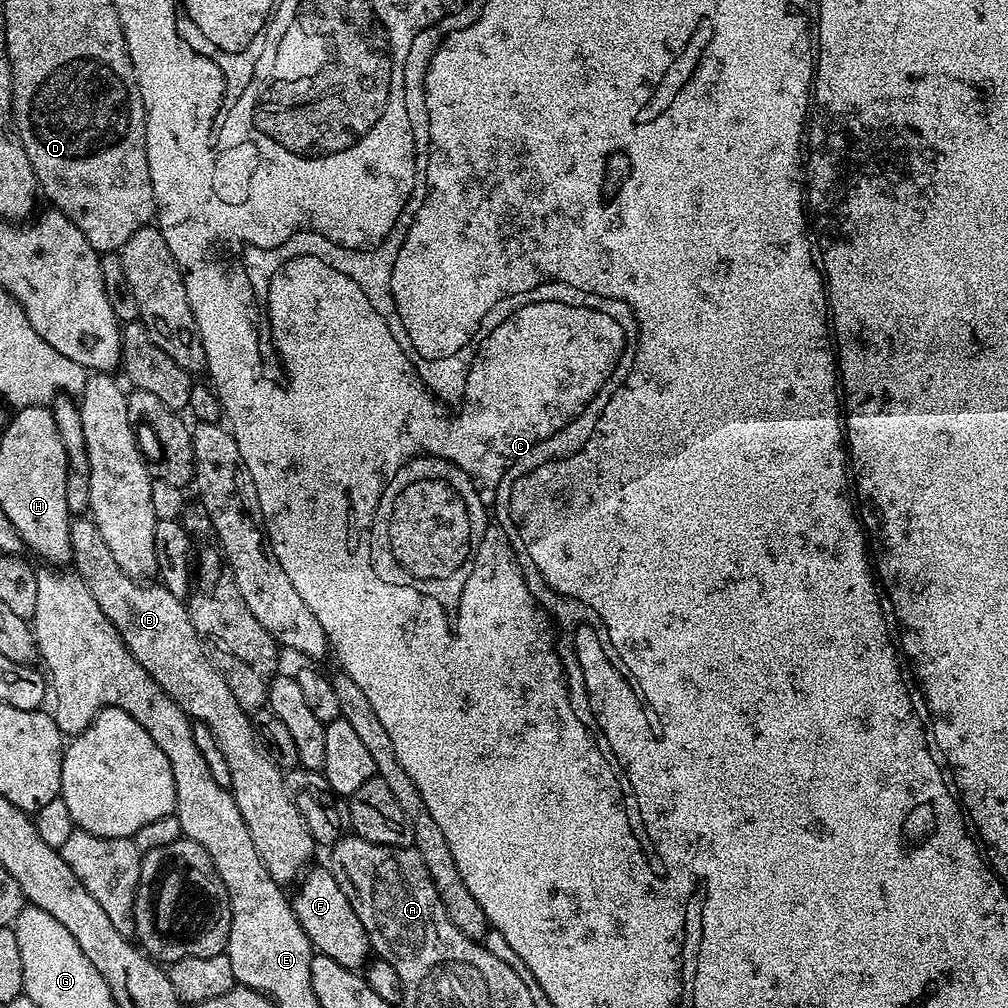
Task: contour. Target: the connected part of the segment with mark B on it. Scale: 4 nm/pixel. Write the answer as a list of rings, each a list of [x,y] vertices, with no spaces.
[[[91,518],[72,520],[72,564],[76,575],[82,578],[84,587],[90,590],[90,594],[94,594],[94,602],[102,606],[102,614],[106,614],[108,621],[118,630],[128,652],[134,654],[134,658],[150,674],[150,678],[154,678],[154,682],[158,682],[158,686],[162,686],[162,690],[166,690],[166,694],[170,694],[170,698],[180,704],[181,710],[189,718],[195,723],[205,724],[210,734],[218,738],[218,747],[222,749],[222,755],[230,766],[230,791],[234,802],[238,802],[238,810],[242,810],[242,822],[246,822],[246,830],[250,830],[250,842],[254,842],[254,850],[258,850],[270,878],[274,878],[276,884],[295,885],[313,863],[312,855],[318,851],[317,842],[286,790],[285,773],[270,758],[270,754],[266,754],[262,742],[258,742],[251,715],[242,706],[238,706],[238,698],[230,694],[226,678],[222,678],[212,657],[208,655],[203,640],[194,630],[185,601],[170,594],[170,590],[166,590],[159,582],[141,582],[125,574],[118,562],[114,562],[110,546],[106,546],[98,526]]]

